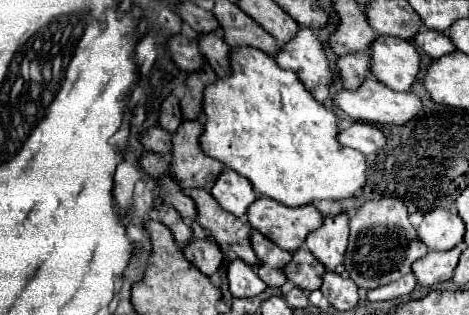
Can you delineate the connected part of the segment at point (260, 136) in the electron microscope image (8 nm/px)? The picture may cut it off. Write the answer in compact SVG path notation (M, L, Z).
M254 47L230 49L230 75L218 77L204 89L202 101L204 131L200 147L226 169L244 175L252 187L274 201L288 207L308 205L314 199L346 199L358 193L366 183L366 159L362 153L342 147L336 141L338 117L312 99L294 71L278 67L278 63Z

